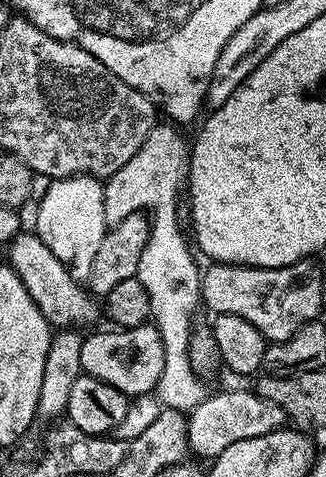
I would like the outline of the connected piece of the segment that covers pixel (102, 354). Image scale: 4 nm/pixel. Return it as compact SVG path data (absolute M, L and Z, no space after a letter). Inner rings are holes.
M153 325L109 329L106 335L93 335L90 339L88 336L87 349L81 353L81 370L115 385L130 397L148 395L156 388L159 377L165 374L165 342Z

